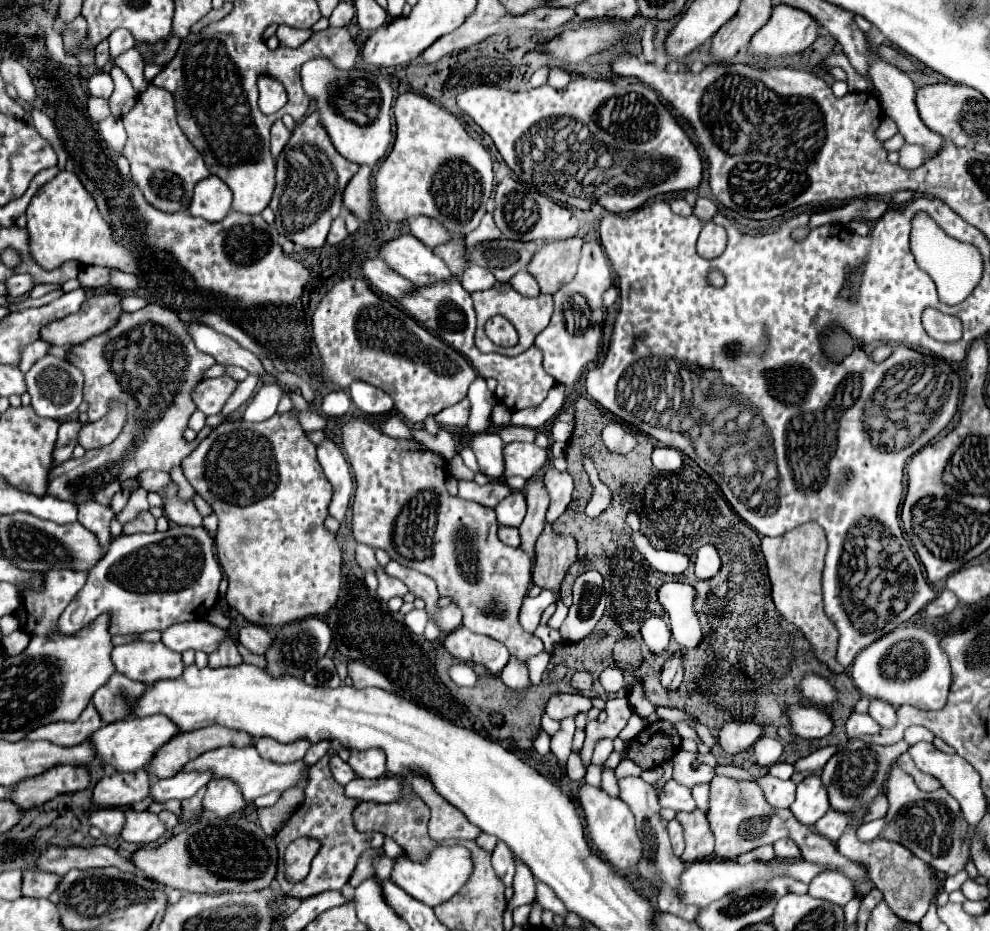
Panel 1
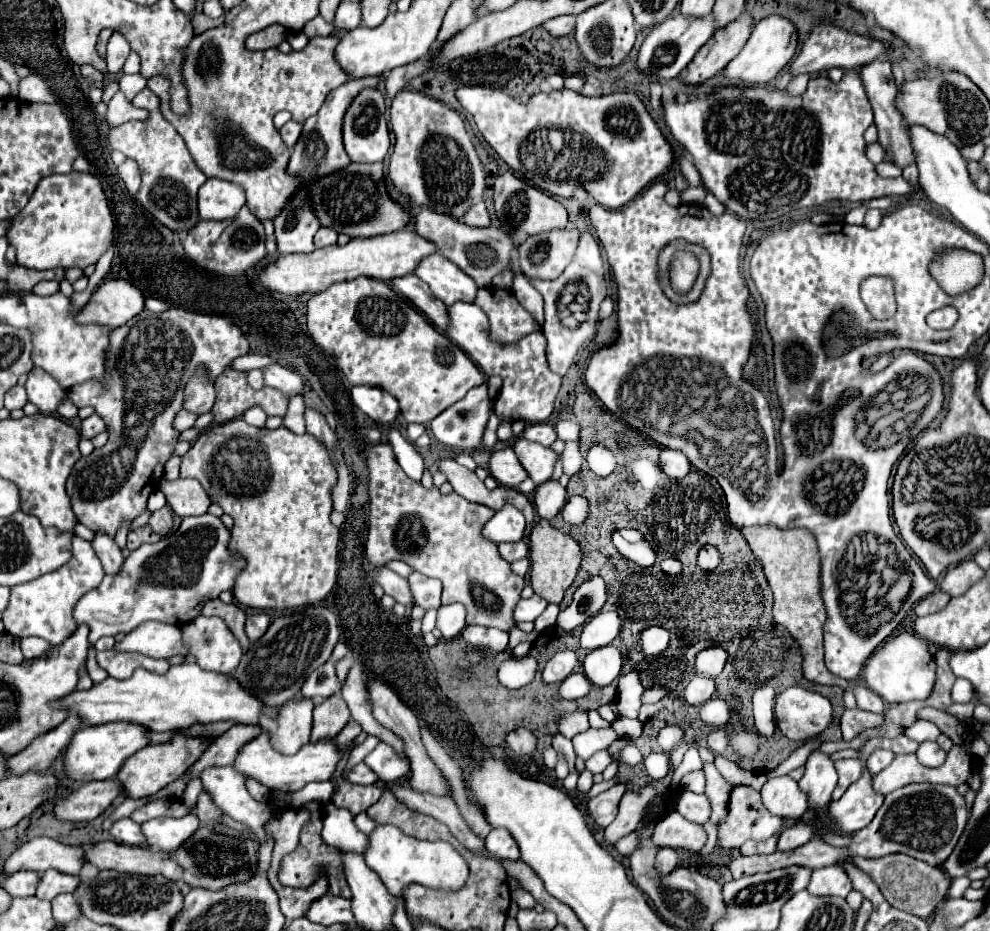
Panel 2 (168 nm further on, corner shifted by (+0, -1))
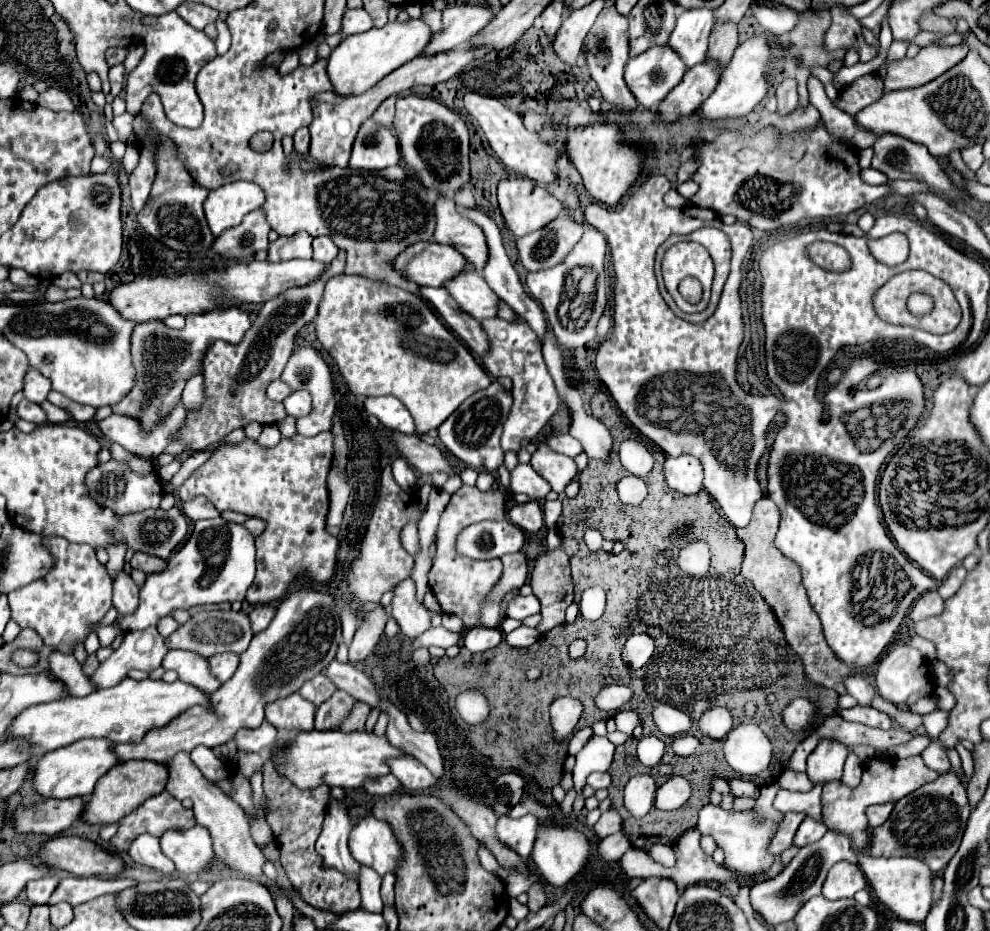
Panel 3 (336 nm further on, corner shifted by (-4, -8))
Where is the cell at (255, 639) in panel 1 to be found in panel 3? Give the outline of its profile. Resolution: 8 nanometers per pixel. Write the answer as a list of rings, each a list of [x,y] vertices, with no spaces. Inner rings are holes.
[[[271,604],[255,606],[255,608],[249,612],[249,620],[251,620],[251,630],[253,630],[253,634],[263,632],[263,630],[269,626],[269,622],[273,620],[273,616],[275,616],[275,606],[271,606]]]

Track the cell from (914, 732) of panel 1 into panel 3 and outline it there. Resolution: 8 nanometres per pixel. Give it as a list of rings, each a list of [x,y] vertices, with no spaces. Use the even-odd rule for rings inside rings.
[[[935,710],[935,712],[923,716],[923,726],[925,726],[927,736],[929,736],[931,740],[937,738],[937,736],[945,730],[947,720],[949,720],[947,716],[949,716],[949,712],[945,712],[945,710]]]

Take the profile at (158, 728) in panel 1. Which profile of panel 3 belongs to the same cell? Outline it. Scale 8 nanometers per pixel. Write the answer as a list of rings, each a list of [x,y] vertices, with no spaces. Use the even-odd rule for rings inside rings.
[[[89,738],[89,740],[79,740],[73,742],[65,748],[47,752],[35,770],[33,776],[33,786],[35,790],[45,796],[45,798],[73,798],[73,796],[83,796],[89,798],[95,790],[95,784],[99,782],[101,776],[105,776],[113,766],[117,766],[121,760],[113,750],[113,742],[107,738]]]

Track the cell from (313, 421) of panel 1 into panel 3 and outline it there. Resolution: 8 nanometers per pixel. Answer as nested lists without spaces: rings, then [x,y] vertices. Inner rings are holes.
[[[341,250],[337,258],[331,262],[331,270],[329,270],[329,276],[325,276],[325,280],[317,280],[317,284],[311,284],[309,288],[285,290],[281,296],[265,302],[253,326],[241,340],[241,344],[233,346],[233,344],[225,344],[219,340],[217,344],[213,344],[213,348],[209,348],[203,360],[205,390],[209,392],[209,400],[205,408],[201,408],[201,412],[187,414],[185,432],[179,436],[179,440],[185,440],[189,444],[189,450],[197,452],[197,450],[215,446],[229,432],[237,428],[245,428],[253,420],[261,424],[277,424],[287,416],[281,402],[273,402],[267,398],[266,388],[272,380],[280,378],[293,352],[293,340],[299,328],[313,322],[317,314],[317,304],[323,296],[325,282],[331,276],[341,274],[343,270],[345,270],[345,252]],[[247,364],[266,365],[260,371],[260,376],[255,376],[252,381],[247,381]]]

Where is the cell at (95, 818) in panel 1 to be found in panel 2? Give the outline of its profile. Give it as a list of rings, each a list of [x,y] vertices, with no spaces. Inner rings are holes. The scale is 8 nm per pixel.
[[[119,819],[111,827],[109,833],[113,835],[113,839],[117,843],[125,843],[125,845],[145,845],[145,835],[141,833],[141,827],[135,821],[131,821],[131,819]]]

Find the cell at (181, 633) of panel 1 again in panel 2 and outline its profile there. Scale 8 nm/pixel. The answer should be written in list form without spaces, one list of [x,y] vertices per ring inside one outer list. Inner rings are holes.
[[[147,621],[127,633],[123,641],[113,647],[119,653],[141,653],[151,659],[169,659],[173,655],[185,653],[185,645],[181,639],[181,629],[177,625]]]

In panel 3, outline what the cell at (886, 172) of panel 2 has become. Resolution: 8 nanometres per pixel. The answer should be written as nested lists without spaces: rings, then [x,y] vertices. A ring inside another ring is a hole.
[[[867,168],[867,170],[863,170],[863,172],[861,172],[861,178],[863,178],[867,184],[889,184],[889,182],[891,182],[885,174],[875,172],[875,168]]]

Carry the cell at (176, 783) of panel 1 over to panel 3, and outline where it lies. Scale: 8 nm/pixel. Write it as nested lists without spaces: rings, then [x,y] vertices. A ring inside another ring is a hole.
[[[263,722],[261,728],[257,730],[237,732],[235,742],[237,742],[237,750],[241,752],[263,752],[277,742],[277,730],[269,722]]]

